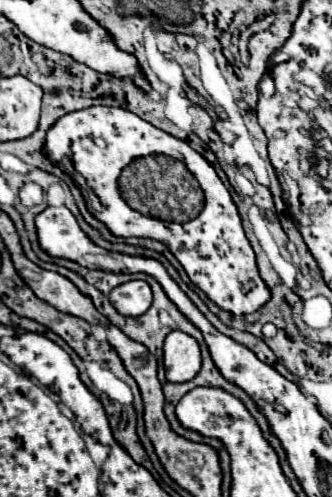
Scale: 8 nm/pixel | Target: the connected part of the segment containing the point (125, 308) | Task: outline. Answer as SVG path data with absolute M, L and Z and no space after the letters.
M127 281L109 293L109 301L121 315L137 317L151 307L153 293L145 281Z

